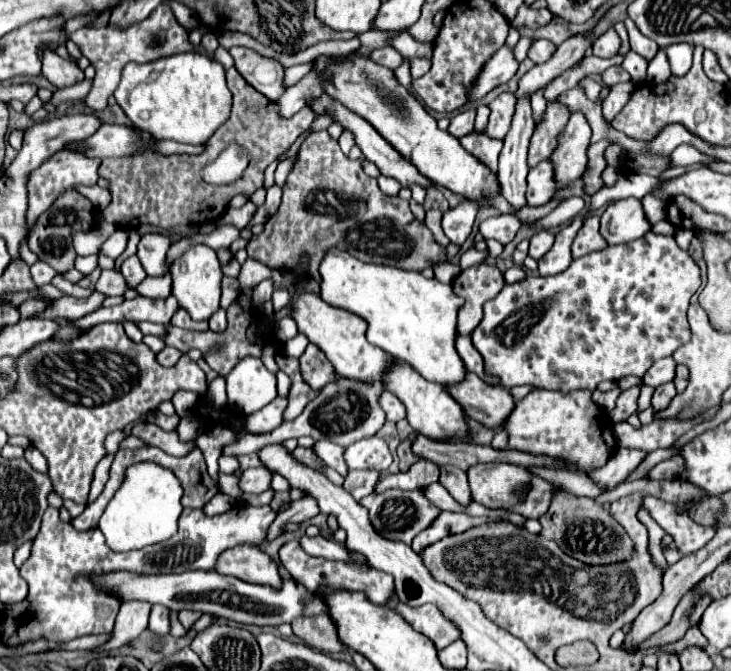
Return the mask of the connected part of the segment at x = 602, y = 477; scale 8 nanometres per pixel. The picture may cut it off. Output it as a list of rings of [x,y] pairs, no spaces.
[[[620,447],[612,455],[612,461],[608,461],[608,465],[604,465],[604,469],[600,469],[600,473],[596,473],[596,477],[590,477],[590,479],[596,485],[600,485],[602,489],[614,489],[614,487],[618,487],[630,475],[630,471],[634,471],[640,465],[640,461],[646,455],[648,453],[640,451],[640,449]]]

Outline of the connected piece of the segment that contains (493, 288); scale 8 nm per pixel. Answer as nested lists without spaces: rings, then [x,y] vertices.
[[[480,263],[462,271],[454,281],[454,291],[464,299],[458,311],[458,335],[470,335],[482,319],[482,305],[504,287],[504,277],[498,267]]]

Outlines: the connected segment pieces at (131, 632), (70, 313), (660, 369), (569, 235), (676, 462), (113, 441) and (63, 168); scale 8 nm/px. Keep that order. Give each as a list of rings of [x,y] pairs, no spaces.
[[[128,601],[120,607],[120,613],[116,617],[116,625],[114,625],[114,631],[112,631],[112,637],[92,649],[96,653],[104,653],[104,651],[110,651],[110,649],[118,649],[130,641],[134,641],[136,637],[140,637],[142,631],[148,629],[148,615],[150,615],[150,609],[152,605],[144,603],[144,601]]]
[[[94,291],[86,299],[76,299],[76,297],[60,297],[52,303],[52,307],[36,313],[34,317],[44,317],[44,319],[80,319],[96,309],[100,309],[104,301],[104,295]]]
[[[666,357],[666,359],[656,361],[656,365],[652,365],[652,369],[648,369],[648,373],[644,375],[642,381],[650,387],[658,387],[658,385],[674,381],[674,375],[676,375],[674,373],[674,359]]]
[[[578,215],[572,219],[572,223],[568,227],[564,227],[558,235],[556,235],[556,241],[550,249],[548,255],[544,255],[540,261],[538,261],[538,273],[540,275],[558,275],[562,273],[564,269],[570,267],[572,263],[572,253],[570,253],[570,245],[578,233],[578,229],[582,227],[584,223],[584,215]]]
[[[674,455],[674,457],[666,459],[666,461],[660,461],[648,473],[648,477],[652,477],[652,479],[678,479],[682,471],[684,471],[684,459],[680,455]]]
[[[114,431],[108,435],[108,441],[106,441],[106,449],[108,453],[116,453],[120,449],[120,443],[126,439],[126,433],[124,431]]]
[[[62,149],[58,153],[54,153],[50,159],[46,159],[30,177],[28,181],[28,199],[30,199],[30,209],[28,209],[28,227],[34,225],[34,221],[40,217],[40,213],[44,213],[52,201],[58,197],[58,193],[62,193],[64,189],[70,189],[74,185],[96,185],[98,181],[98,165],[100,159],[90,159],[84,157],[84,153],[74,151],[74,149]]]

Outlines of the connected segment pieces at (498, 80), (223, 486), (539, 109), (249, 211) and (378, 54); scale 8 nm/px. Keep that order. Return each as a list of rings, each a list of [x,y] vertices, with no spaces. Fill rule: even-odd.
[[[504,45],[480,71],[480,77],[476,79],[476,85],[472,87],[470,99],[486,97],[494,87],[510,81],[516,71],[518,71],[518,61],[514,59],[514,47]]]
[[[218,473],[218,485],[220,485],[220,493],[232,497],[232,499],[240,499],[242,497],[242,489],[238,485],[240,477],[238,475],[226,475],[226,473]]]
[[[540,91],[540,93],[534,93],[532,95],[532,115],[534,115],[534,123],[538,125],[538,121],[544,117],[544,111],[546,111],[546,101],[544,101],[544,97],[542,97],[542,93],[544,91]]]
[[[248,201],[248,203],[246,203],[244,207],[240,207],[240,209],[232,209],[232,207],[230,207],[230,209],[224,213],[224,217],[220,219],[220,223],[232,223],[232,225],[236,225],[238,229],[244,229],[244,227],[250,225],[254,213],[256,213],[256,205],[254,205],[252,201]]]
[[[380,47],[380,49],[374,49],[372,55],[370,55],[376,63],[388,67],[388,69],[396,69],[402,65],[404,57],[394,49],[394,47]]]

